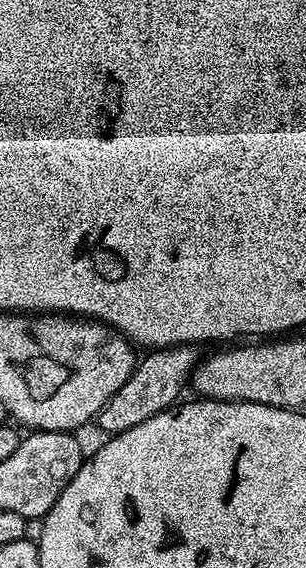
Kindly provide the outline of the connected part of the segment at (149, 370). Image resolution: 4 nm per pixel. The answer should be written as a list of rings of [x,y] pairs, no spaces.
[[[194,344],[192,345],[170,345],[167,348],[150,350],[138,362],[133,373],[128,377],[127,383],[123,385],[98,413],[95,421],[100,427],[107,431],[106,434],[122,433],[138,426],[151,415],[159,414],[163,410],[176,404],[180,398],[180,391],[185,383],[190,380],[194,367],[201,359],[201,354]]]

